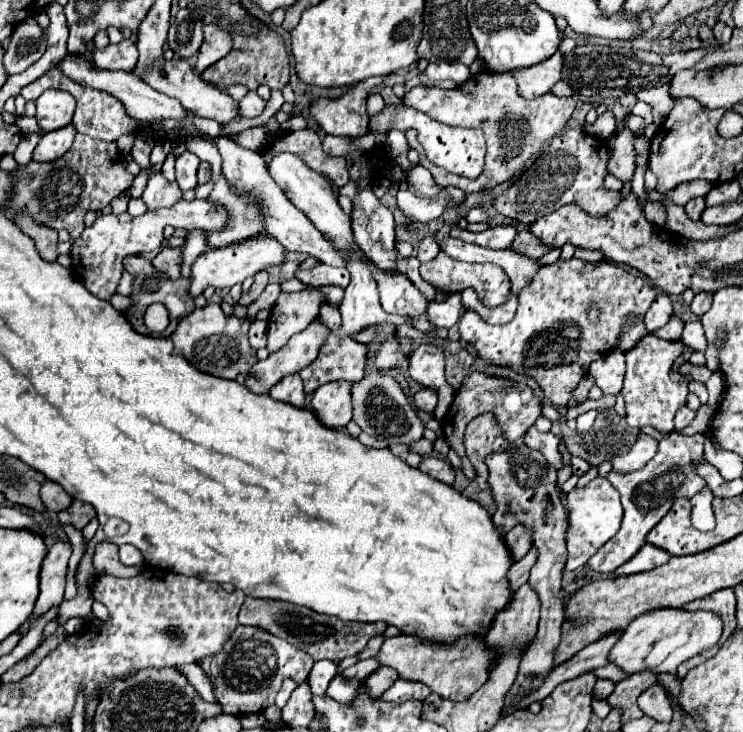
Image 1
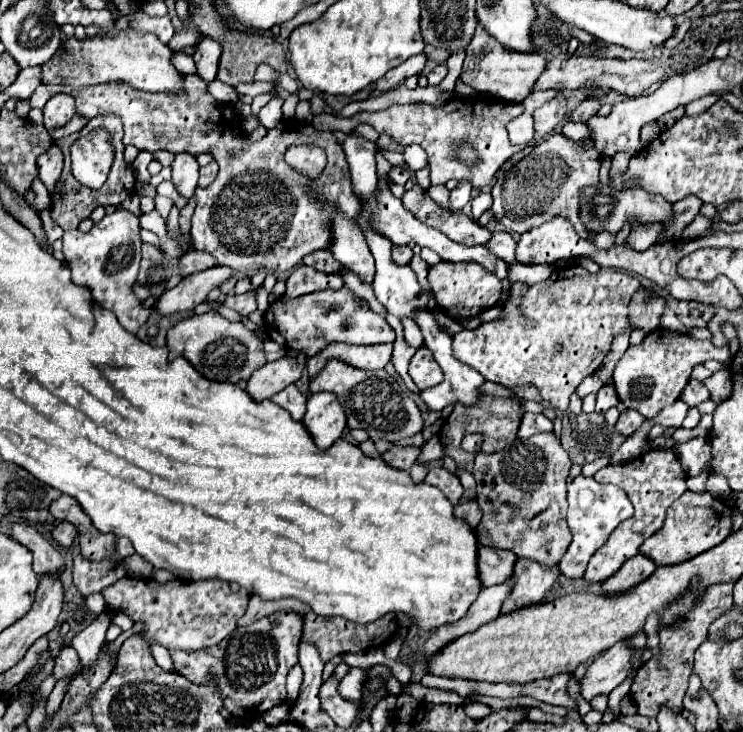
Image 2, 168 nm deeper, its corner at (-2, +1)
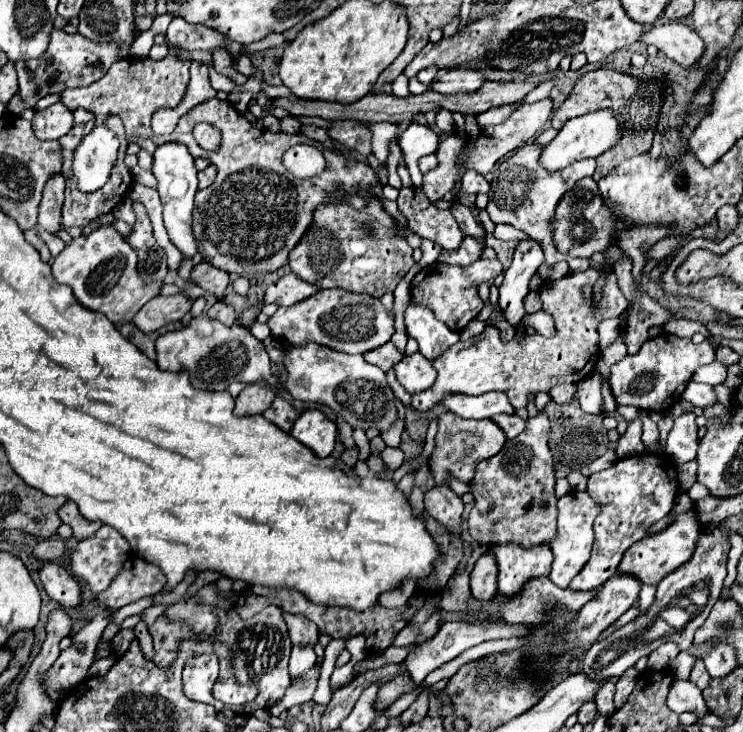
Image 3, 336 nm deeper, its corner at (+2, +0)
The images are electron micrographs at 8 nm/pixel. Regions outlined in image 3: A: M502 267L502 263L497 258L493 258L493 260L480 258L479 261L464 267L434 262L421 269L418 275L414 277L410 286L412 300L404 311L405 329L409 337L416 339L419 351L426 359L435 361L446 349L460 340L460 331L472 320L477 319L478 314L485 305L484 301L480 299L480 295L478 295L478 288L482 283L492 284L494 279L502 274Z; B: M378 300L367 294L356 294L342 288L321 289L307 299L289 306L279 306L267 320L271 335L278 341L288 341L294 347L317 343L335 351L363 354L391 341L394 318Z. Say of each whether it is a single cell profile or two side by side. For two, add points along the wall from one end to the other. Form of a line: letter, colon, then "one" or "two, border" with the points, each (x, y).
A: two, border (412, 299), (427, 305), (436, 317), (459, 333)
B: one

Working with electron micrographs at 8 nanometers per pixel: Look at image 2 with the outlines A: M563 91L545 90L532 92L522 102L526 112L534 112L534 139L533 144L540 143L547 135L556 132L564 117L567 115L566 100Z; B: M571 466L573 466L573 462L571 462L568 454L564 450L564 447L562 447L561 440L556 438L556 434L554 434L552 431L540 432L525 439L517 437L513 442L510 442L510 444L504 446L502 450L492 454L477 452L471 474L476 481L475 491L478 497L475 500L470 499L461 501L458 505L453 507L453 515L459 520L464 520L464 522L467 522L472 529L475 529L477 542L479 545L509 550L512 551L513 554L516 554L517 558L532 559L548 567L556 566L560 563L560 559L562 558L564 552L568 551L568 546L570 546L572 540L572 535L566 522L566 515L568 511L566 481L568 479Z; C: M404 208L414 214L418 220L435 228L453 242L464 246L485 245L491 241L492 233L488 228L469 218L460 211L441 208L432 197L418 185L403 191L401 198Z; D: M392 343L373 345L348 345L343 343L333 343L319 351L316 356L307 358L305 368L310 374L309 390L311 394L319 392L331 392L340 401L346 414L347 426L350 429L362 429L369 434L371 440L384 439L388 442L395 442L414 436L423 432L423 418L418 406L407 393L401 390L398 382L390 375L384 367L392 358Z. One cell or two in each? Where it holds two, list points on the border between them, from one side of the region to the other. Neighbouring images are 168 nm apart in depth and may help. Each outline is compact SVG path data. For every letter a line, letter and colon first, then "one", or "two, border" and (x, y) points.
A: two, border (557, 92), (555, 96), (552, 96), (533, 111)
B: two, border (477, 499), (480, 517), (475, 528)
C: one
D: two, border (383, 369), (361, 369), (350, 365), (346, 361), (331, 357), (323, 368), (310, 379)

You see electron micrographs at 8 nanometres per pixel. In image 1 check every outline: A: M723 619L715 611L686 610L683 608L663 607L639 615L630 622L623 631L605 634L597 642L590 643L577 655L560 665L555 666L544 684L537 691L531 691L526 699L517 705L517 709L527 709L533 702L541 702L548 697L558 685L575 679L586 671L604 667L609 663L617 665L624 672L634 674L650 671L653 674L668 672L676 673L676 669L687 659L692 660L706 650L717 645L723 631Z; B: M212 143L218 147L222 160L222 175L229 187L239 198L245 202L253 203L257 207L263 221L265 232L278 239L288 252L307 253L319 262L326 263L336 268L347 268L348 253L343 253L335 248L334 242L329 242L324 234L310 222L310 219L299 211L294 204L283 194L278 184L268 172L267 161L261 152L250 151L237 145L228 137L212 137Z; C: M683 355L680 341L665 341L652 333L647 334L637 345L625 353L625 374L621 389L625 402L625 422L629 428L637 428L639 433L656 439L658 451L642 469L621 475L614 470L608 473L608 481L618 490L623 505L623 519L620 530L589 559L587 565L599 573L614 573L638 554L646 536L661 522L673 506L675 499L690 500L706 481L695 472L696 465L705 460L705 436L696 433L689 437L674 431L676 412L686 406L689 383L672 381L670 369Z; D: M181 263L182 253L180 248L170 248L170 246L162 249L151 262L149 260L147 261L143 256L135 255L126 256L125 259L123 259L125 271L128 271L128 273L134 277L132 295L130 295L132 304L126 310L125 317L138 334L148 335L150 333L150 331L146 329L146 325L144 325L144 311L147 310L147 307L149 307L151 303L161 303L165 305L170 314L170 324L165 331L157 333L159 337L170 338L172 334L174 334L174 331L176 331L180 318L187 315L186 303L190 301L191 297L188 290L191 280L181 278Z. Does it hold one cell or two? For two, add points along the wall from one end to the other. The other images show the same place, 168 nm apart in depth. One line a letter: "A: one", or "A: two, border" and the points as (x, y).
A: two, border (623, 631), (608, 653), (608, 658), (611, 662)
B: one
C: two, border (638, 429), (642, 425), (651, 425), (666, 433), (673, 431)
D: two, border (151, 262), (156, 269), (171, 279), (180, 278)

